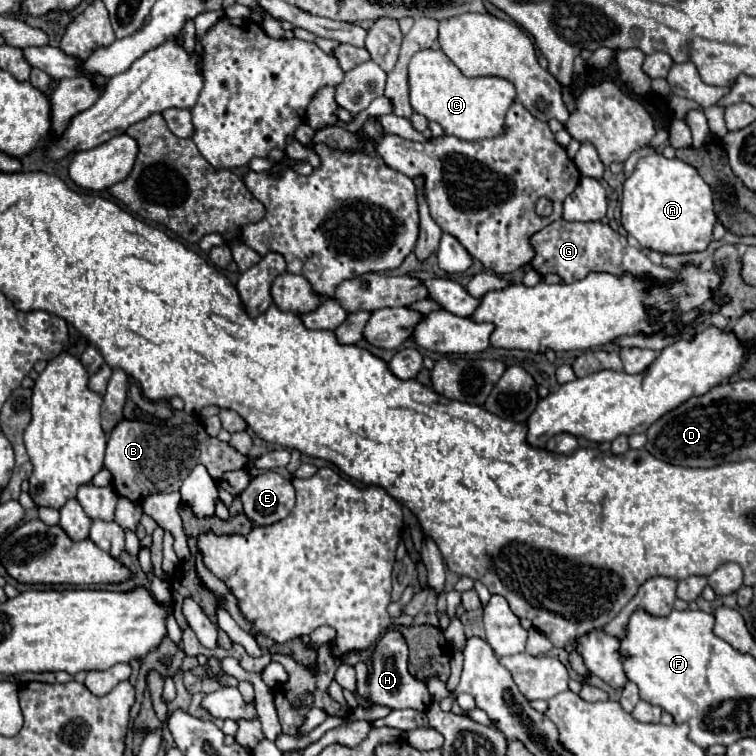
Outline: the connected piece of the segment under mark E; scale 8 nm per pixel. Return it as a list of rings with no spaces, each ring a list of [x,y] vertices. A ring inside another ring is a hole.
[[[266,471],[252,479],[242,491],[242,505],[246,517],[250,517],[254,525],[272,525],[292,511],[294,497],[296,491],[288,479]]]

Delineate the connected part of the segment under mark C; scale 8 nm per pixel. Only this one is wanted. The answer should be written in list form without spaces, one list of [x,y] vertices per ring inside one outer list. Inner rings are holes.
[[[422,49],[408,65],[410,105],[428,121],[436,121],[444,133],[464,141],[496,137],[504,131],[504,115],[510,109],[516,93],[514,85],[502,77],[466,77],[446,57],[442,49]]]

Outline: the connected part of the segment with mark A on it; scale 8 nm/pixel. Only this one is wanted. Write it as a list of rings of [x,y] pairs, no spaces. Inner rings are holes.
[[[652,153],[638,159],[634,173],[624,183],[622,225],[640,243],[642,249],[658,253],[692,253],[704,251],[712,241],[716,223],[710,185],[698,171],[680,161]]]

